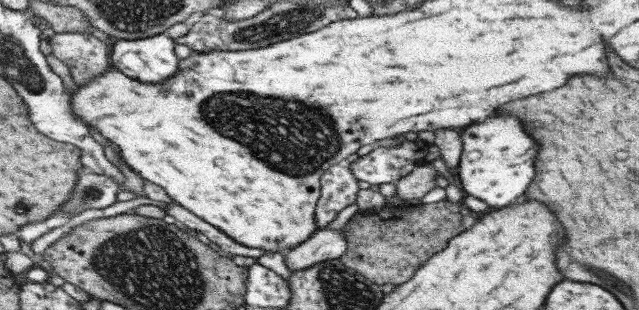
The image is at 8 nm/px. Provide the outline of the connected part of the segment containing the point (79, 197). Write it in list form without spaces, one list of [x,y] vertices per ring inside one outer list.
[[[87,169],[80,171],[79,182],[75,187],[74,195],[57,214],[43,223],[33,223],[33,225],[22,227],[16,236],[30,245],[41,235],[69,223],[71,217],[83,213],[86,209],[105,209],[118,201],[117,196],[120,189],[117,181],[105,175],[97,175]]]

